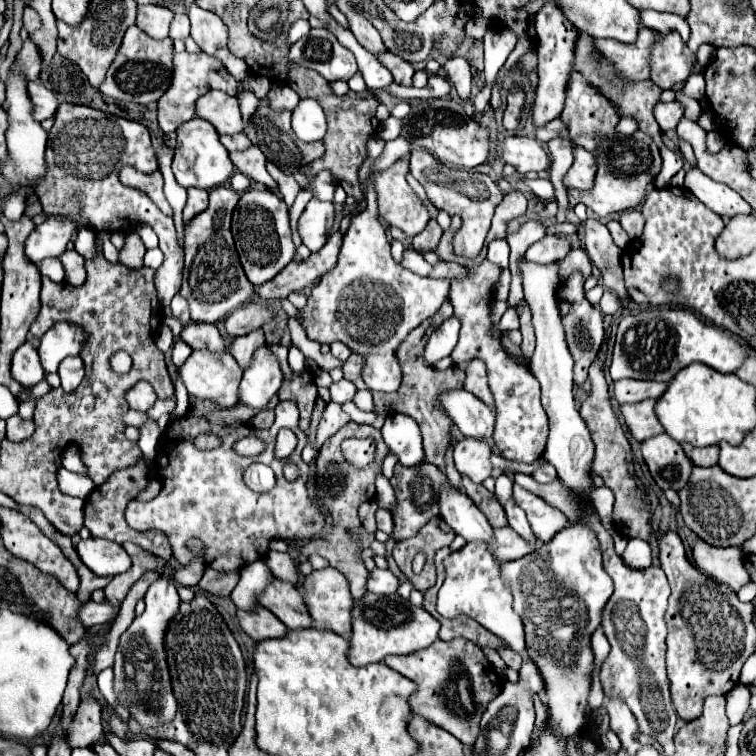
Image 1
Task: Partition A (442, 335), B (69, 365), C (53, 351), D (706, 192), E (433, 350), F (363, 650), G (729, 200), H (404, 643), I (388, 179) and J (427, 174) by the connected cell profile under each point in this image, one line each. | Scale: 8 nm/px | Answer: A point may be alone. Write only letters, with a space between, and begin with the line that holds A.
A E
B
C
D G
F H
I
J

